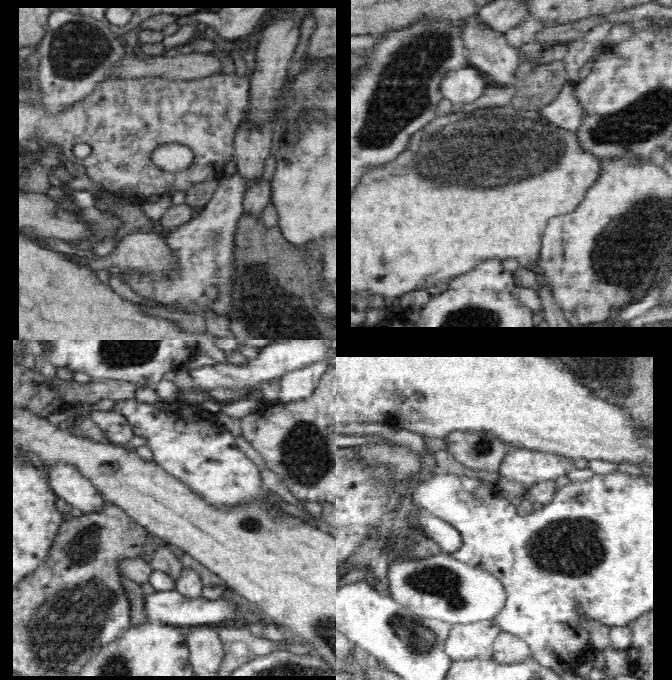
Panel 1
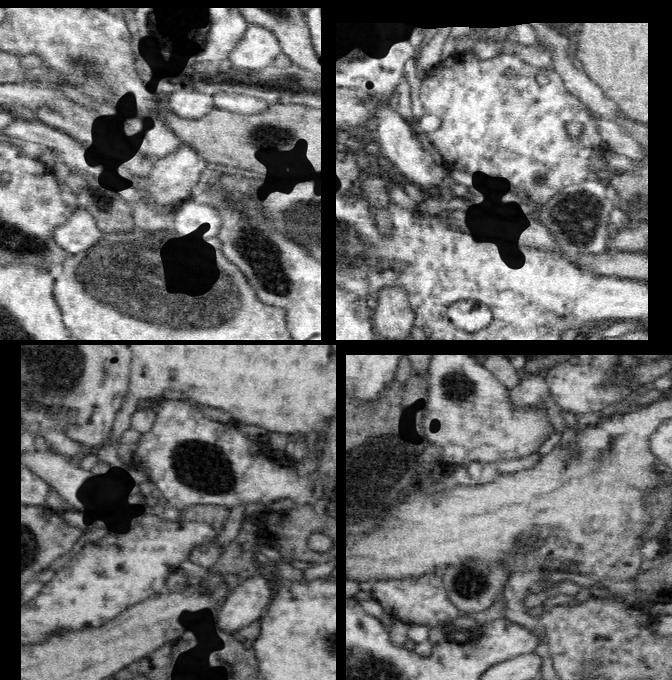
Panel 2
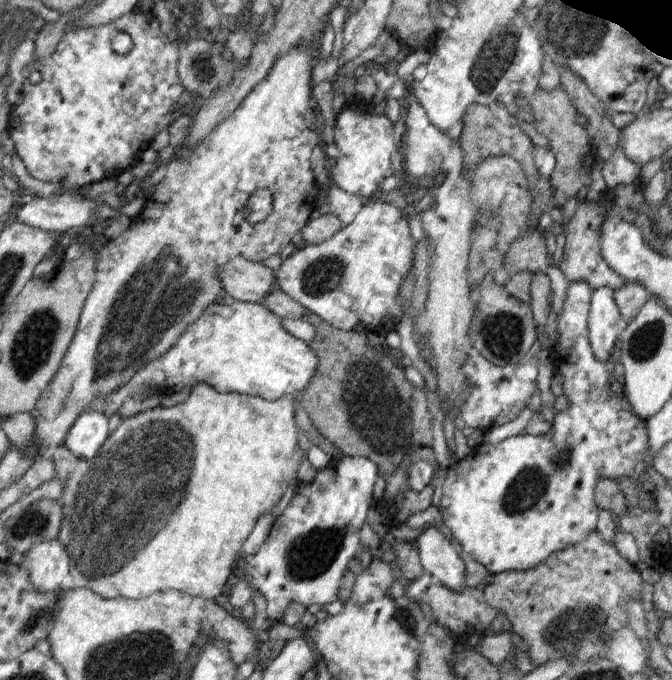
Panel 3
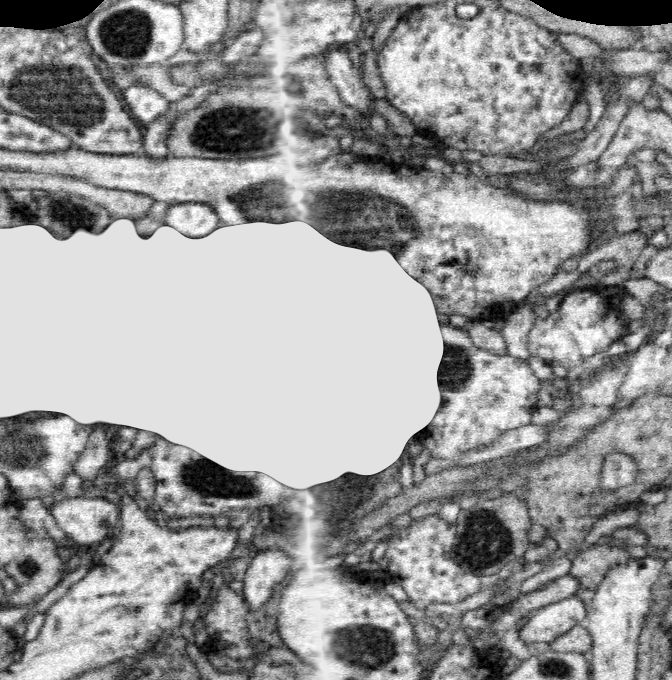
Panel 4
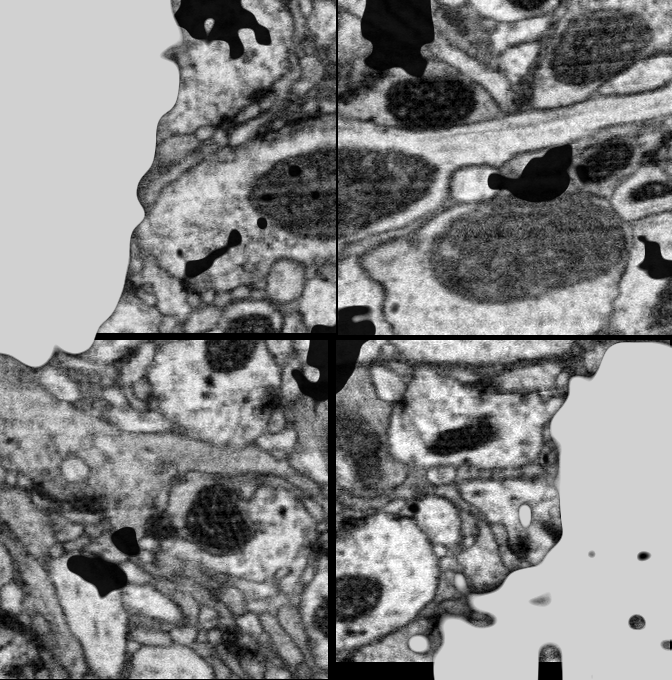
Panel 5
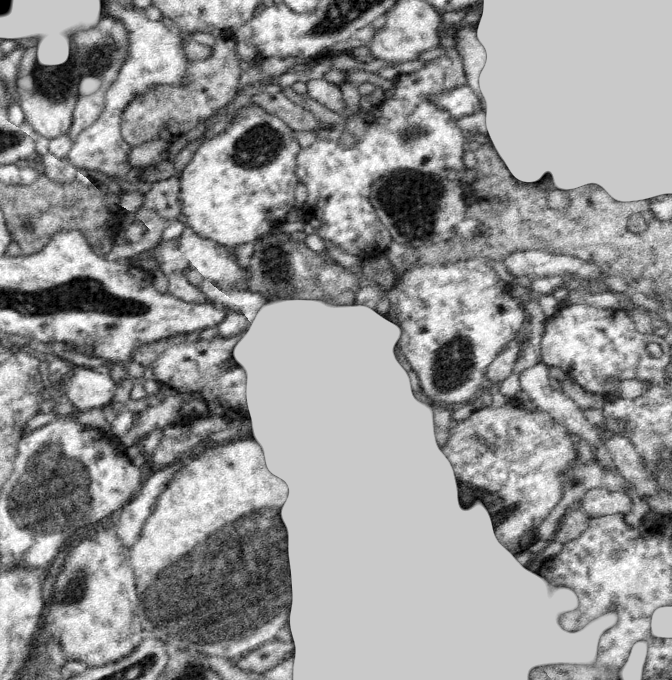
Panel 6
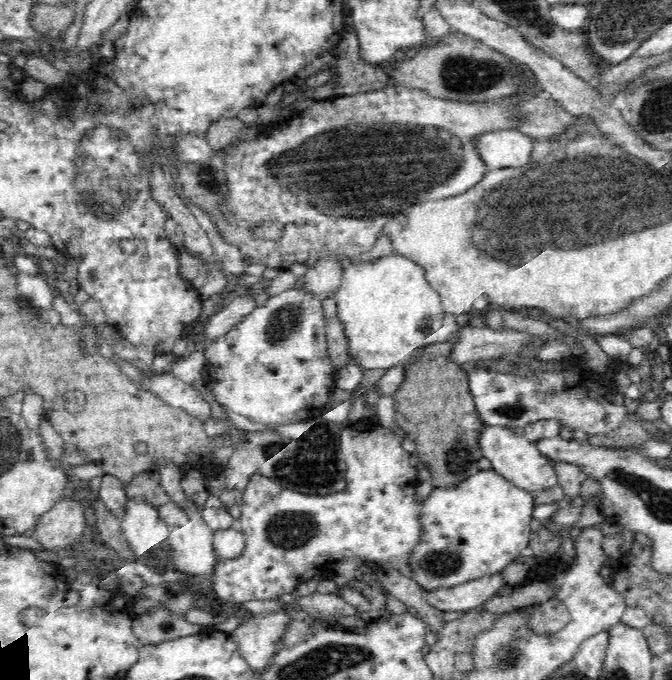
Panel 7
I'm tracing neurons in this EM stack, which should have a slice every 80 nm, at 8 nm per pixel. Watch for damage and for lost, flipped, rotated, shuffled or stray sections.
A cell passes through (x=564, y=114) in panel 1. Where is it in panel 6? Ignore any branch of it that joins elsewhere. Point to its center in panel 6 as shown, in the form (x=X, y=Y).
(x=130, y=677)

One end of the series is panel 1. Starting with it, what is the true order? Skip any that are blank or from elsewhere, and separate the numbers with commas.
1, 2, 3, 4, 5, 6, 7

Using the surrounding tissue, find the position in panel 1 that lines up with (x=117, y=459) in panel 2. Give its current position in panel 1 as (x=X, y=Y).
(x=212, y=346)

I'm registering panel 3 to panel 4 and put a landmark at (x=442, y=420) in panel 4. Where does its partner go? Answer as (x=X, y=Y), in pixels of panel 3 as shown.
(x=375, y=308)

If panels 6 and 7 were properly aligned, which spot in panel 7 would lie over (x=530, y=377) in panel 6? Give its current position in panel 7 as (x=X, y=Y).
(x=217, y=283)

